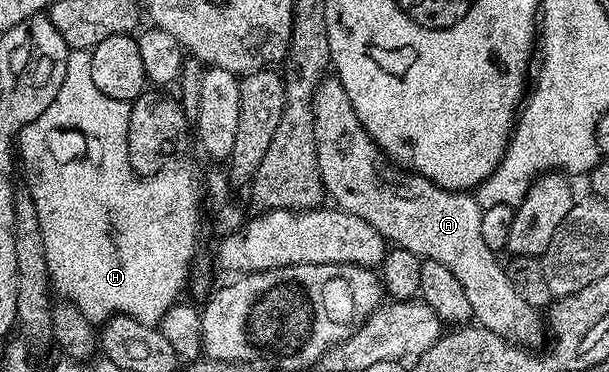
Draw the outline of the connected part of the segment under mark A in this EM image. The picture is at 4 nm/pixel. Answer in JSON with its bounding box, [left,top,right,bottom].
[314,76,544,348]

